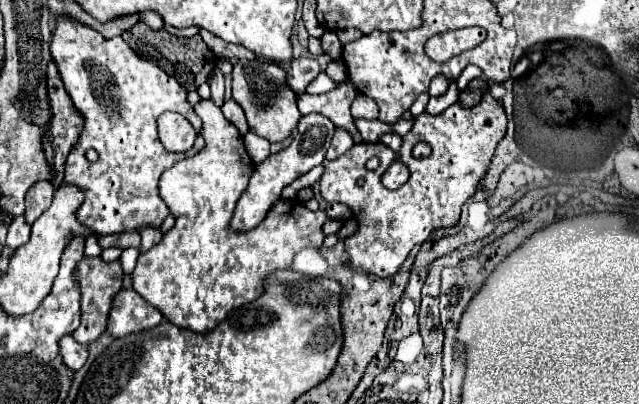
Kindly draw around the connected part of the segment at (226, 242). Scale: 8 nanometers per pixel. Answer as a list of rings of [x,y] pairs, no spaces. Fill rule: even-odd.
[[[201,100],[195,106],[197,116],[203,120],[203,138],[205,138],[205,148],[181,162],[175,162],[169,170],[165,170],[159,178],[159,196],[175,216],[175,226],[163,234],[161,242],[155,244],[151,250],[139,256],[137,266],[133,270],[133,288],[161,314],[181,326],[189,328],[193,332],[209,332],[215,328],[227,312],[233,308],[239,308],[243,304],[253,302],[261,292],[263,292],[263,278],[279,268],[289,268],[293,256],[303,250],[305,246],[315,246],[321,248],[323,244],[323,222],[327,220],[323,210],[311,212],[307,210],[301,202],[297,200],[281,200],[277,202],[267,218],[253,230],[249,232],[229,232],[227,224],[231,220],[231,214],[235,210],[237,198],[243,194],[247,180],[255,168],[253,160],[249,158],[243,136],[239,130],[223,116],[221,108],[217,108],[211,100]]]

